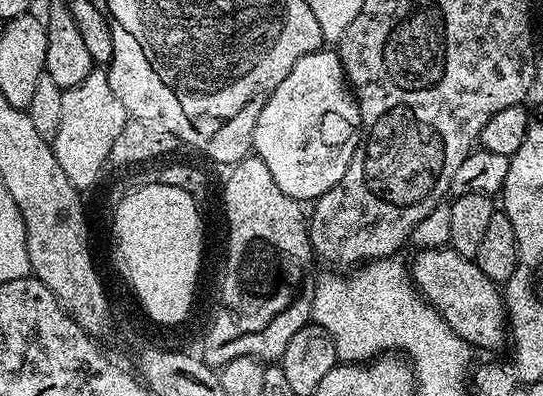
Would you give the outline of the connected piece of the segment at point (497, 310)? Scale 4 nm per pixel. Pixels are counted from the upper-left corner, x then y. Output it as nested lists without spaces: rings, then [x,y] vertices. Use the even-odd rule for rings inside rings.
[[[421,248],[411,261],[411,277],[413,285],[421,291],[427,302],[437,307],[437,310],[447,320],[447,324],[456,334],[470,346],[481,350],[497,350],[507,342],[507,315],[503,290],[498,283],[493,282],[477,267],[476,261],[459,256],[452,248]]]

